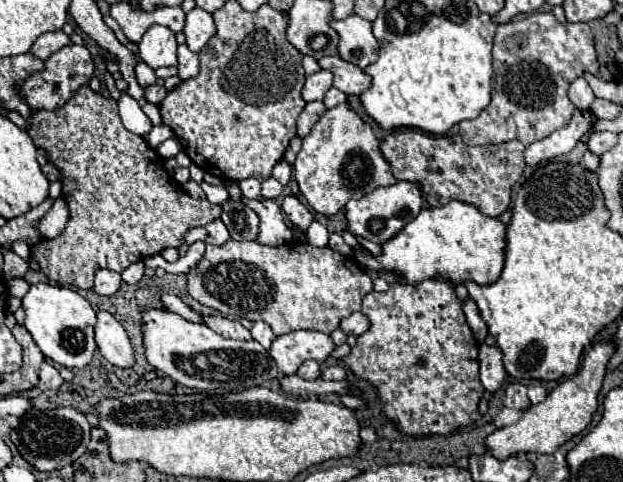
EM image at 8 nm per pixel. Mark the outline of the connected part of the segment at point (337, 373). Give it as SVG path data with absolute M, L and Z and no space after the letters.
M339 363L327 367L323 371L323 375L321 375L321 379L327 379L327 381L339 381L339 379L345 379L345 377L347 377L347 369L343 365L339 365Z

